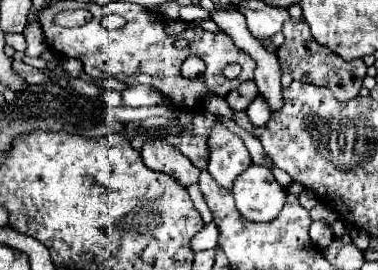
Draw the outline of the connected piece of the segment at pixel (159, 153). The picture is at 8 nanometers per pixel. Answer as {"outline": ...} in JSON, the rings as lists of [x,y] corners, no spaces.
{"outline":[[[152,137],[142,147],[142,161],[148,169],[160,171],[176,179],[182,187],[190,187],[198,183],[200,169],[178,149],[170,147],[160,137]]]}

